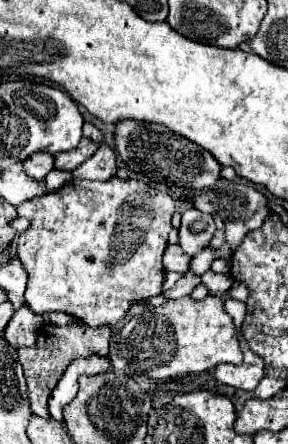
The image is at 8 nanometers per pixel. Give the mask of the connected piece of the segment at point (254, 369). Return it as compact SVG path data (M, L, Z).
M241 334L239 339L244 355L243 364L239 364L239 366L235 366L235 364L219 364L215 368L215 378L221 384L227 384L227 386L237 388L237 390L255 390L257 384L263 378L265 364L255 352L249 350L249 346Z

